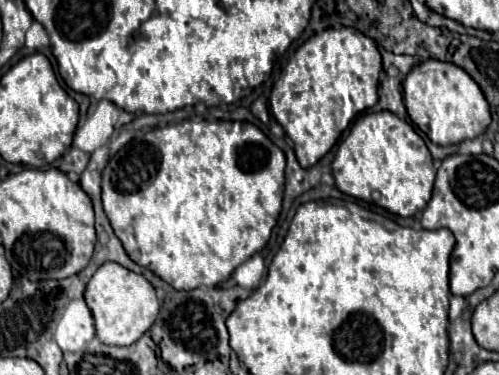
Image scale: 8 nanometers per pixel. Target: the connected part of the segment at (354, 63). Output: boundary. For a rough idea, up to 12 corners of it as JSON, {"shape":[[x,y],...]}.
{"shape":[[351,27],[305,41],[269,107],[303,169],[377,103],[381,55]]}

